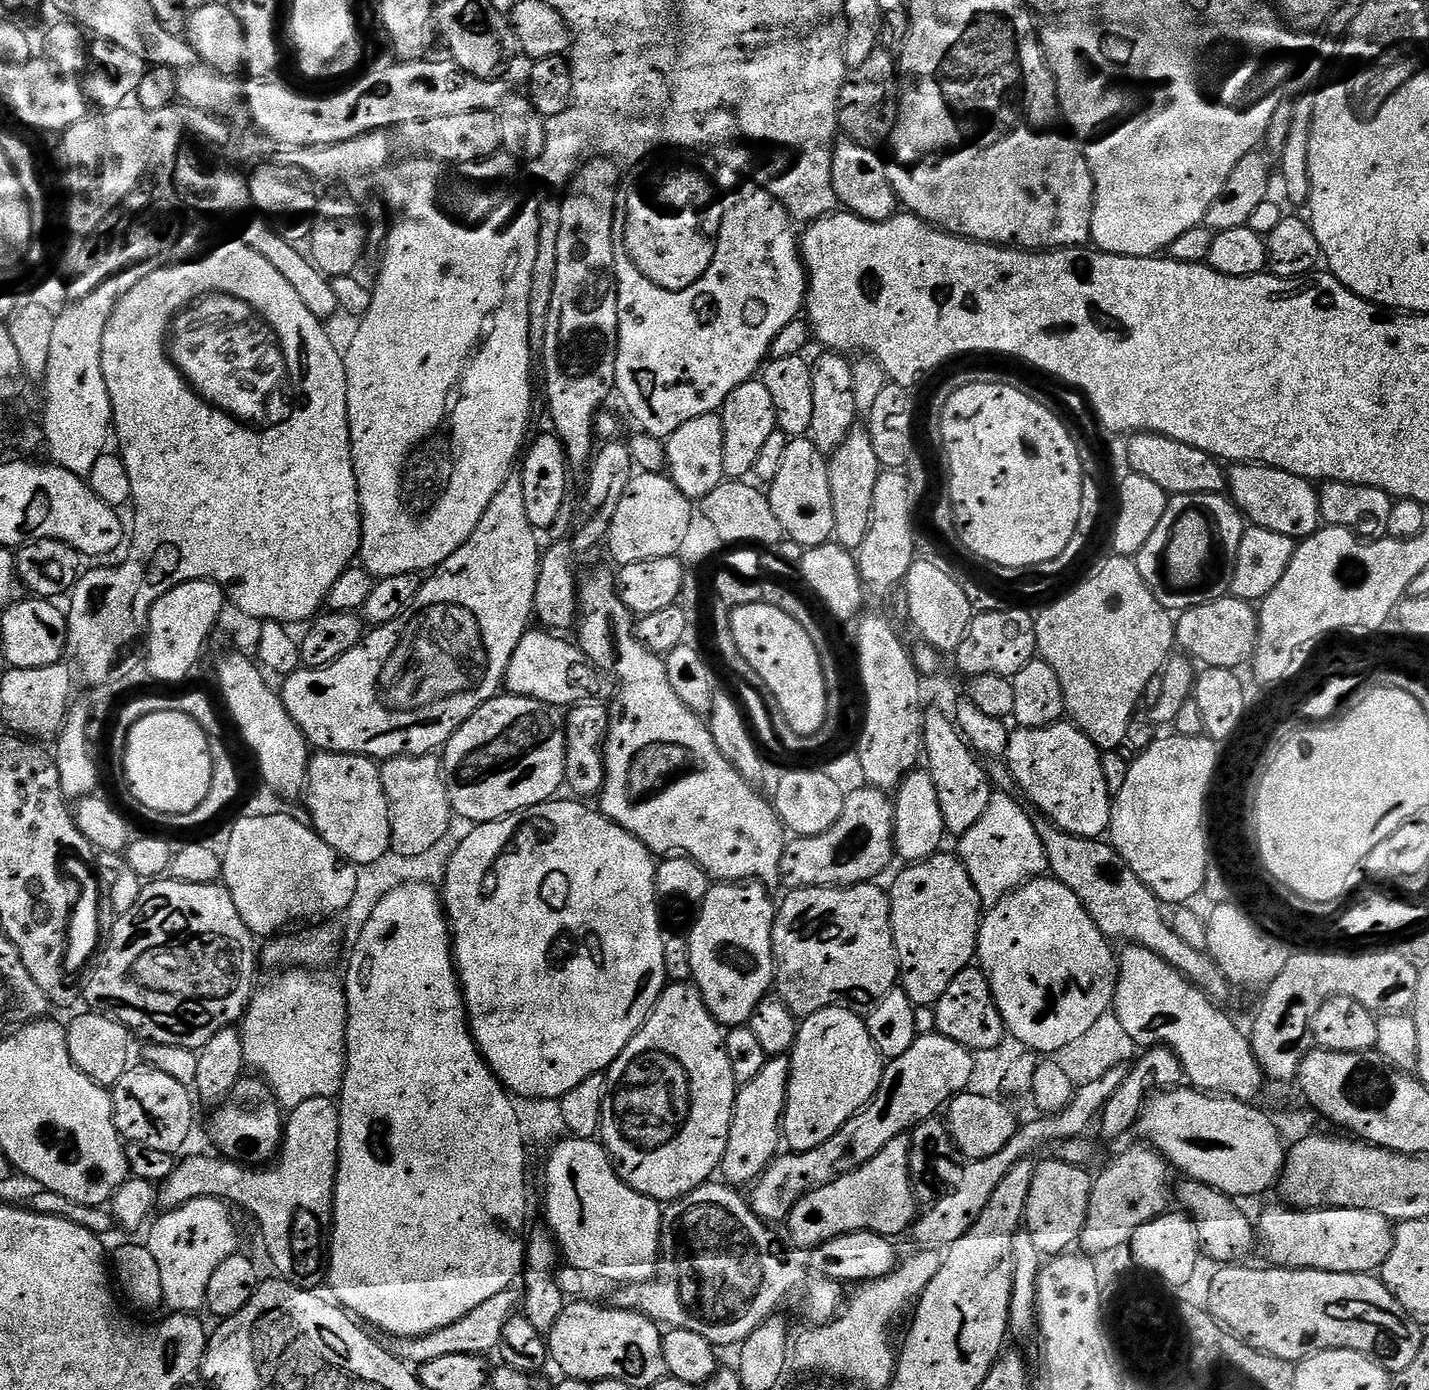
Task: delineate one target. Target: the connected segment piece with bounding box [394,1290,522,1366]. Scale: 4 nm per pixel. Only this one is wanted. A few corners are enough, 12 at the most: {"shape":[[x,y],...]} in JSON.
{"shape":[[494,1294],[442,1330],[399,1341],[395,1355],[412,1366],[446,1354],[484,1356],[522,1296]]}

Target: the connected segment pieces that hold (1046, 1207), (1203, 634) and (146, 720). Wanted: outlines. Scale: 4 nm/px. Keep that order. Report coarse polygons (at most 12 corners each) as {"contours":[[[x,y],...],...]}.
{"contours":[[[1040,1160],[1023,1227],[1051,1258],[1086,1226],[1093,1177]],[[1231,594],[1179,613],[1179,651],[1236,670],[1256,653],[1257,609]],[[150,712],[122,753],[149,813],[186,814],[212,777],[209,733]]]}

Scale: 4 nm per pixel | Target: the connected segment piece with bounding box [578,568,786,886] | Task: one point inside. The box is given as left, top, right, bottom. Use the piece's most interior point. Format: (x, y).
(665, 782)

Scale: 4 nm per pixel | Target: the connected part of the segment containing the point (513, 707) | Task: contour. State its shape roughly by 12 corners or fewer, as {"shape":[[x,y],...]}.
{"shape":[[487,700],[442,749],[453,813],[489,824],[565,787],[561,713]]}

